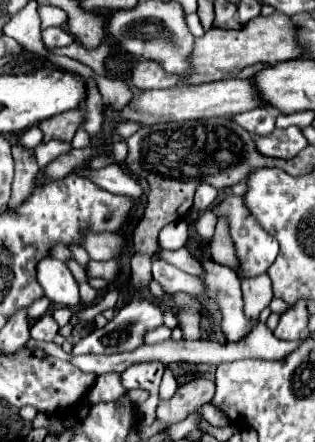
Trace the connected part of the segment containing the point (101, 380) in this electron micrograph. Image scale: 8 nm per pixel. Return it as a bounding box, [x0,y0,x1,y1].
[87,372,127,406]

